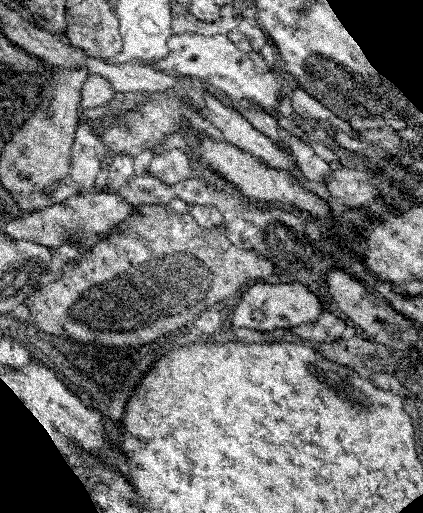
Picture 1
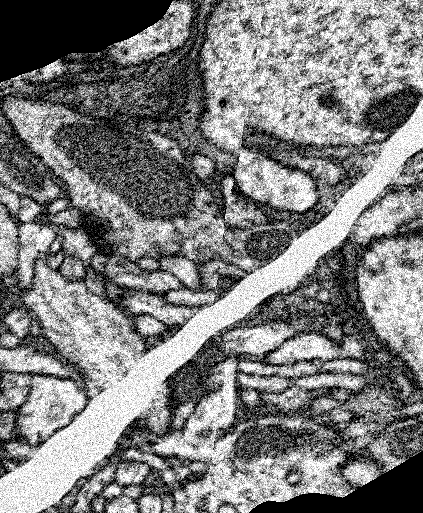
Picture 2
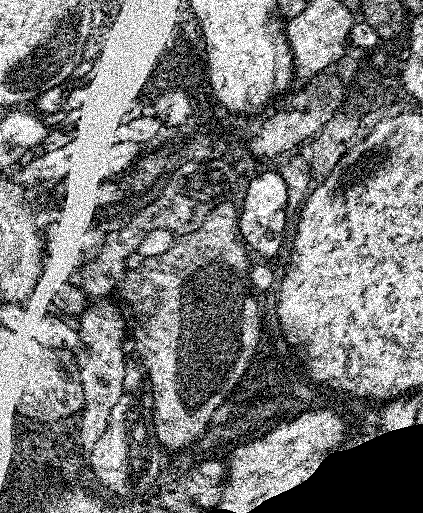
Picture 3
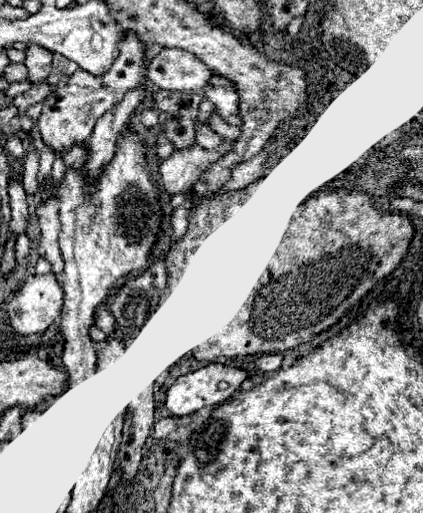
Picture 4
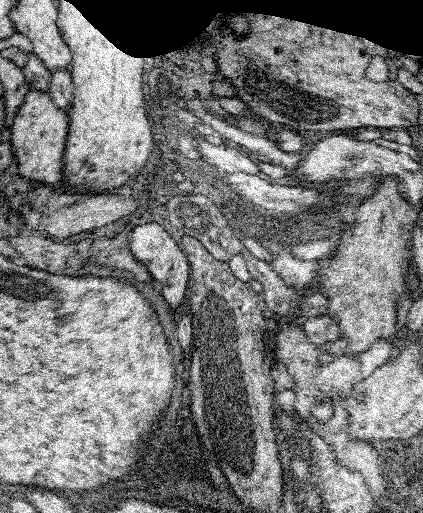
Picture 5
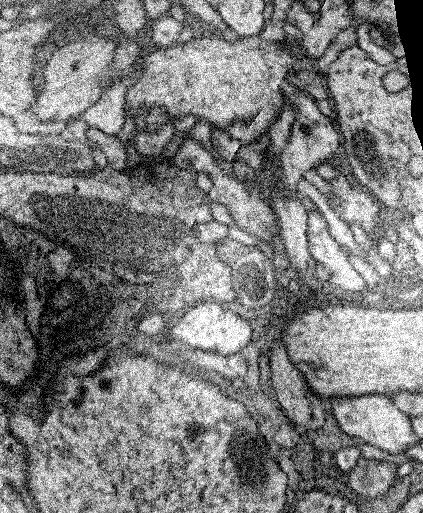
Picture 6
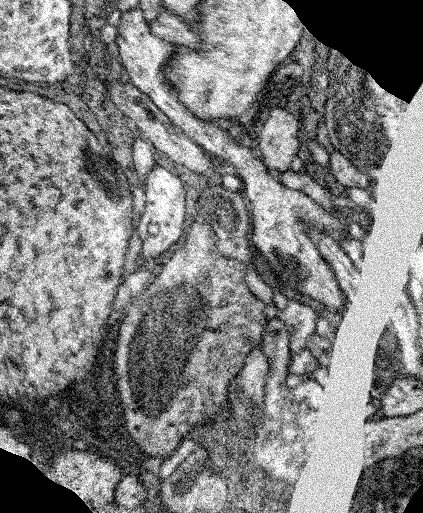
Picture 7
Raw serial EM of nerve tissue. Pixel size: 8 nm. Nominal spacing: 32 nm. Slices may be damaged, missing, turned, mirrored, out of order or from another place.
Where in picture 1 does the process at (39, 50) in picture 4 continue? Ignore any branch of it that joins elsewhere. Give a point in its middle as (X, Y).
(204, 10)

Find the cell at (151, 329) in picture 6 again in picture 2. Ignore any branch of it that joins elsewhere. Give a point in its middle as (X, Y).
(204, 166)

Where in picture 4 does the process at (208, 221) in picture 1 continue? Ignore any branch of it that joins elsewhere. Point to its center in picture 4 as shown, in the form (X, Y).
(180, 219)

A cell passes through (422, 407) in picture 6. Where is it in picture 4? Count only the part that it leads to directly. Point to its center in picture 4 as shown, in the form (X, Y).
(8, 431)

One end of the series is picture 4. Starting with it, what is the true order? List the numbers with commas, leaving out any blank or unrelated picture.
4, 7, 1, 3, 5, 2, 6

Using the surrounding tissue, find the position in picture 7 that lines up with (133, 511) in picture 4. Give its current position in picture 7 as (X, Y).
(88, 78)

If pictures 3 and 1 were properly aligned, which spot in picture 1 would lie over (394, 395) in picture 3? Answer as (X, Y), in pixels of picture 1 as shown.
(143, 491)

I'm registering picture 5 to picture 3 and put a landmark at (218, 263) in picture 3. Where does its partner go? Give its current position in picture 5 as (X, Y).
(209, 298)

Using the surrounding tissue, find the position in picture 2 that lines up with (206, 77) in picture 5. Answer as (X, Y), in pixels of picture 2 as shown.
(356, 415)

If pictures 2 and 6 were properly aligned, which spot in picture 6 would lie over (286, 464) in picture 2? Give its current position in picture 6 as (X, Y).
(404, 167)

